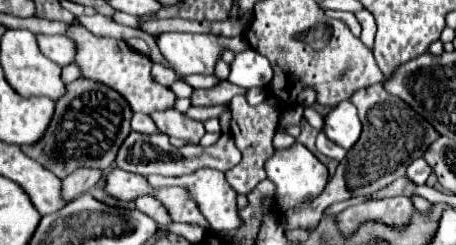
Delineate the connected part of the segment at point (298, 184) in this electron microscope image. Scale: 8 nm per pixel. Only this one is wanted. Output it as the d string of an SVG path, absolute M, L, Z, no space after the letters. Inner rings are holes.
M295 144L287 150L277 150L269 162L265 162L267 178L275 184L275 208L279 212L285 212L293 206L299 206L299 202L309 202L311 198L317 198L325 186L327 186L327 168L315 158L313 152L309 152L303 144Z

